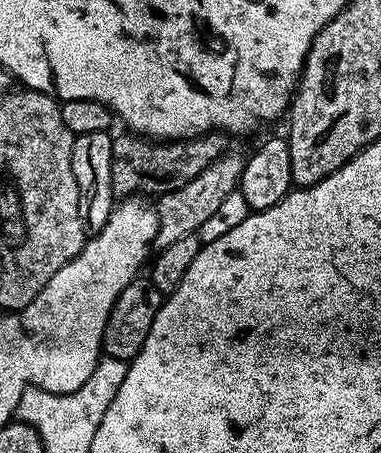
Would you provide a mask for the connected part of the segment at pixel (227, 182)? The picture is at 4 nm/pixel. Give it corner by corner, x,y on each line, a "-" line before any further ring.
227,150
226,154
221,155
216,161
212,161
212,165
208,165
208,169
204,169
204,173
200,173
178,190
168,191
157,196
158,232
153,241
155,248
161,249
172,245
175,241
180,241
180,237
198,235
201,226
227,200
228,195
239,190
247,156
234,150

